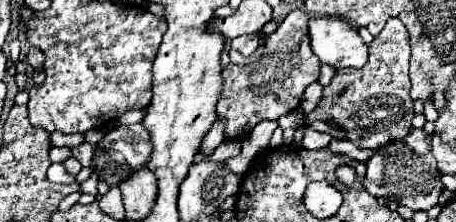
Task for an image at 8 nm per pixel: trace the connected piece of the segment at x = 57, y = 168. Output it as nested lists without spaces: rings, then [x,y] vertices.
[[[52,163],[52,165],[50,165],[50,169],[48,169],[48,179],[50,179],[52,183],[60,183],[60,185],[70,185],[70,183],[74,181],[74,177],[64,171],[62,163]]]

